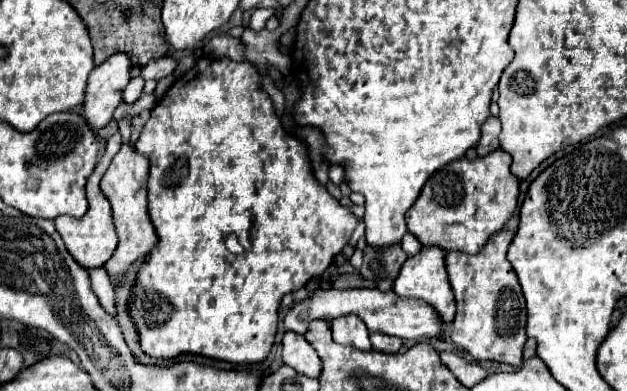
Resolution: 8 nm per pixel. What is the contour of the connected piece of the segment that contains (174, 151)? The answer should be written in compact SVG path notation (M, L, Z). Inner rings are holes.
M198 59L198 63L182 75L168 91L166 95L156 103L152 109L152 115L148 123L144 125L138 141L136 141L136 151L144 153L150 157L150 177L148 177L148 215L150 221L158 233L158 243L156 247L148 253L146 263L140 267L134 287L130 293L130 303L128 303L128 313L132 317L132 323L136 327L138 339L140 339L140 349L154 357L154 359L174 359L178 355L202 355L218 361L228 361L234 365L246 365L246 363L262 363L270 355L270 349L274 345L274 337L278 331L278 307L280 301L286 293L292 293L296 289L302 289L312 277L322 275L334 257L342 251L342 247L348 243L352 231L358 225L358 219L350 213L348 207L342 207L328 191L324 185L320 185L312 173L306 147L298 139L286 135L282 129L272 101L264 91L258 89L260 75L258 71L248 63L248 61L232 61L232 59ZM234 233L244 245L244 251L240 255L234 255L226 249L224 241L226 237Z

